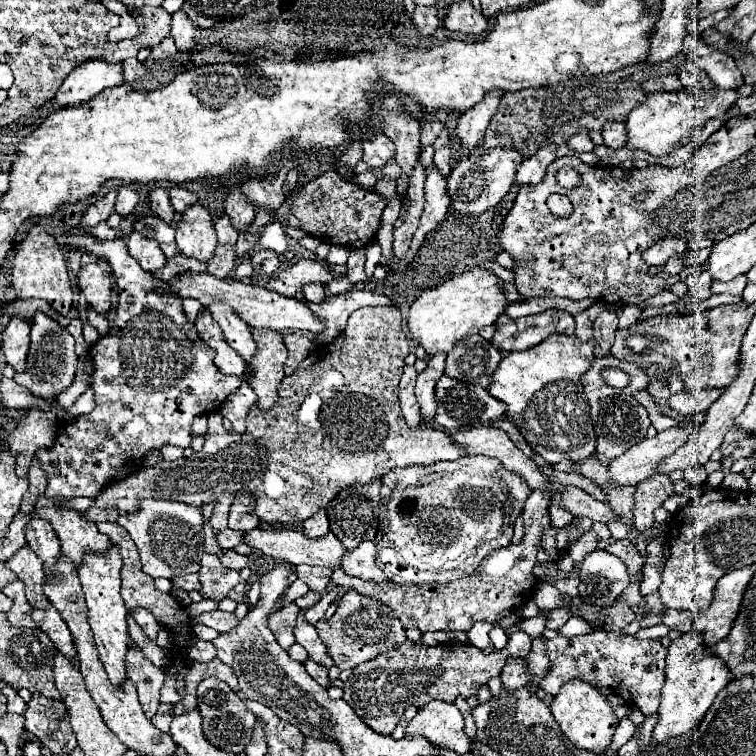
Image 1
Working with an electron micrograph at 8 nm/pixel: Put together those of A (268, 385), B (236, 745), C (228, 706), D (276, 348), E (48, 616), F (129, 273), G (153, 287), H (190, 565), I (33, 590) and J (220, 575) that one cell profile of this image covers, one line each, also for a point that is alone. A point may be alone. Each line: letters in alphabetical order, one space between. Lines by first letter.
A D
B C
E
F G
H
I
J

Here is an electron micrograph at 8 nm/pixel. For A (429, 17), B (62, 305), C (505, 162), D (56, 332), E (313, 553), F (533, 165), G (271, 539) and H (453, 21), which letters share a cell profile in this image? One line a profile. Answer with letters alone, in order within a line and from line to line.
A
B
C
D
E G
F
H

